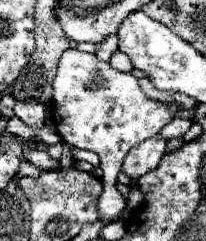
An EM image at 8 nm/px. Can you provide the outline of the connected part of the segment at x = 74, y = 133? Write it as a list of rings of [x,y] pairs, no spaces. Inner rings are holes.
[[[78,49],[64,51],[52,87],[52,121],[60,137],[80,149],[94,151],[100,157],[102,195],[98,197],[98,221],[112,221],[126,207],[126,199],[116,189],[116,175],[122,167],[124,155],[134,145],[154,137],[172,121],[178,109],[148,99],[132,73],[116,71],[94,53],[82,53]]]

